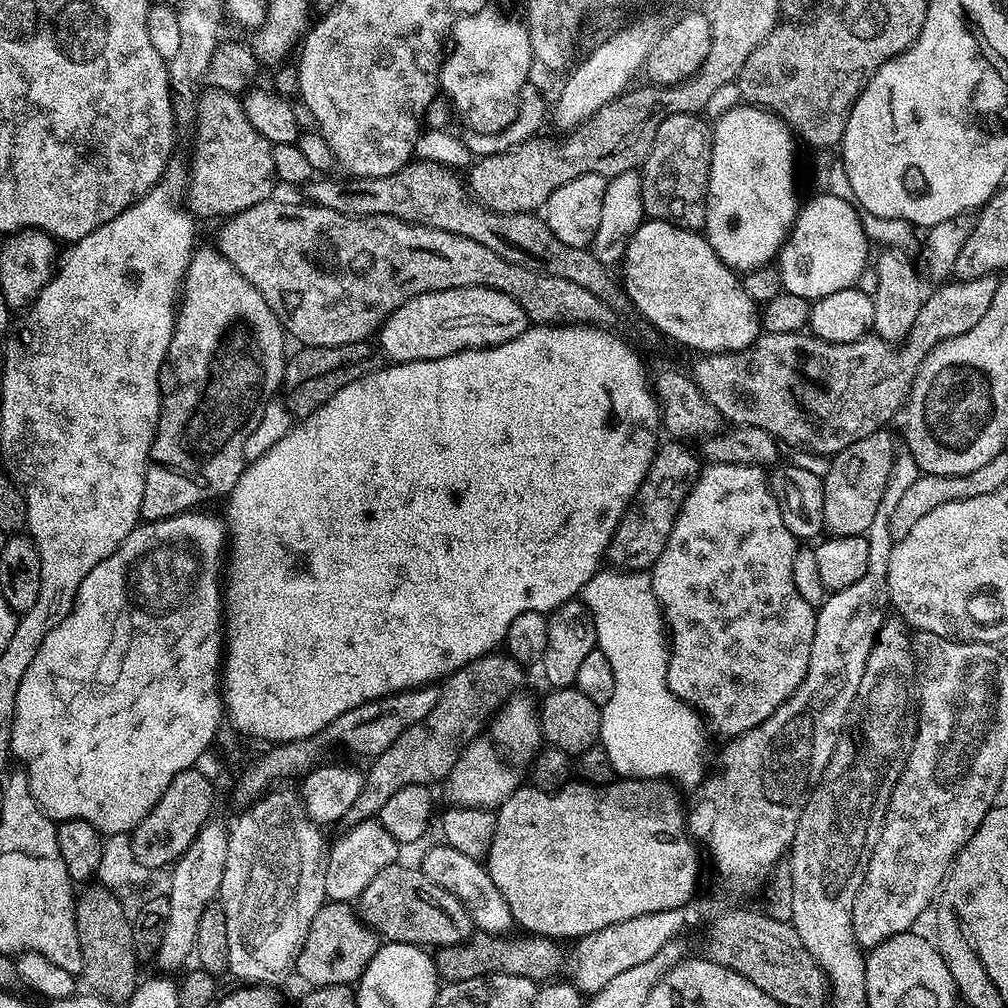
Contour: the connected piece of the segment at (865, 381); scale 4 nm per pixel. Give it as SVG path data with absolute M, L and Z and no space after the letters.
M958 280L941 283L929 291L924 304L910 326L910 334L899 348L887 344L882 337L869 334L854 342L826 342L807 331L790 334L764 332L757 336L749 348L741 352L713 352L699 357L694 379L702 394L718 410L729 425L749 424L766 430L781 445L797 444L795 447L825 456L833 456L852 445L859 438L868 437L886 426L888 419L895 417L904 402L915 378L916 368L940 340L955 338L976 326L994 298L997 281Z

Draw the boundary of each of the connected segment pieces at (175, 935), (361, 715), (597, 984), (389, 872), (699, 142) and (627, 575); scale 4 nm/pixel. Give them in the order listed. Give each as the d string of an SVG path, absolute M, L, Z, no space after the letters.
M209 822L190 842L183 856L176 861L172 872L172 889L170 889L170 918L164 923L164 931L159 937L160 945L156 948L156 964L161 973L172 974L175 968L183 969L190 960L196 946L198 922L202 910L213 907L219 897L222 886L222 870L226 870L226 850L228 849L228 828L225 825Z
M436 686L411 688L408 692L396 692L392 696L383 696L380 700L372 700L368 704L358 706L346 714L342 714L329 723L326 732L334 739L341 740L352 752L360 756L375 758L381 756L414 722L422 722L430 710L434 710L434 702L438 702L440 689Z
M679 911L655 912L654 914L642 914L638 918L630 918L626 922L618 922L614 926L606 926L594 934L586 934L579 937L571 945L570 968L572 964L571 983L580 989L581 993L593 994L604 986L610 978L625 973L630 967L640 962L649 961L658 950L677 939L680 927L684 920Z
M397 862L386 866L374 877L374 882L362 890L358 901L358 917L361 923L371 928L377 937L394 944L419 944L443 946L458 944L474 931L468 911L454 898L454 894L444 892L426 878L419 867L403 868Z
M674 114L658 126L652 157L646 158L640 172L642 206L645 217L665 220L677 228L703 229L706 222L708 175L712 153L712 129L707 119L696 114Z
M644 570L611 571L594 573L582 593L583 602L594 618L597 649L606 654L610 670L614 670L614 694L600 709L599 743L606 750L617 777L634 780L669 778L677 785L692 788L706 776L703 756L706 724L696 708L668 689L670 640L666 635L664 614L652 592L651 575Z

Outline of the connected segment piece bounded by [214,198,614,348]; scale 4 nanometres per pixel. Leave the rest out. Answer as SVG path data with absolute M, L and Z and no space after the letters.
M276 199L263 200L246 210L235 212L234 215L227 217L221 223L224 225L221 226L220 233L216 236L214 248L222 258L226 258L226 262L230 262L230 266L234 266L234 270L238 270L238 274L242 274L242 278L246 278L246 282L250 282L260 291L262 298L266 298L270 310L274 310L274 314L280 320L280 325L284 327L285 333L291 339L293 336L298 342L297 345L309 348L329 348L330 346L342 346L343 344L359 344L367 341L371 337L368 336L371 332L372 335L379 333L380 329L384 327L384 323L394 314L394 310L398 310L398 306L410 302L410 298L421 296L427 292L441 292L451 288L493 288L494 290L502 290L502 294L510 294L510 298L514 298L514 302L518 302L518 306L522 306L522 310L526 310L529 321L533 325L594 324L608 326L611 325L610 322L614 319L612 309L607 308L598 298L594 298L594 294L590 294L590 290L582 290L582 286L568 281L567 278L554 278L550 274L541 272L539 268L527 268L521 264L510 262L506 258L502 258L502 254L494 254L494 250L490 250L490 246L482 246L482 242L474 242L474 238L466 238L462 234L454 234L437 228L428 228L424 224L411 224L406 220L399 220L393 216L347 216L346 214L338 214L338 210L317 208L311 202L287 204L284 200Z

